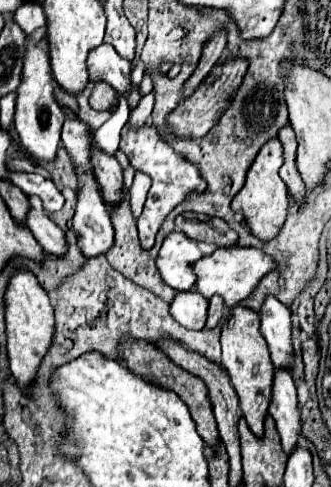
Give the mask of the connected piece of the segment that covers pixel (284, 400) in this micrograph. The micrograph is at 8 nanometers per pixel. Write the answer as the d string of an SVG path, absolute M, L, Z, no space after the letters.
M275 372L269 416L275 420L283 452L291 454L301 436L301 408L291 372Z

